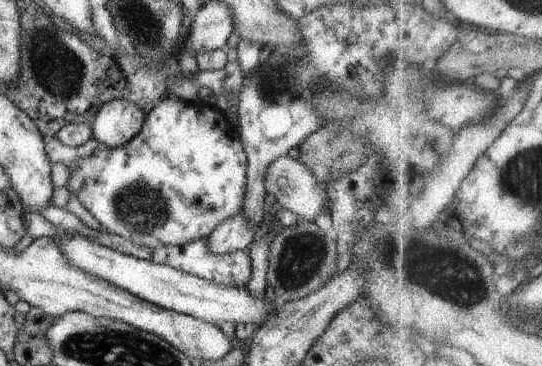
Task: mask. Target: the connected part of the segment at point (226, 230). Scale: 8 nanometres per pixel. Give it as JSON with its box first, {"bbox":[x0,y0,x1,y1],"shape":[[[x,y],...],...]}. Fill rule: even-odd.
{"bbox":[208,212,255,255],"shape":[[[243,212],[233,215],[208,236],[209,250],[216,255],[244,251],[254,241],[255,231]]]}

